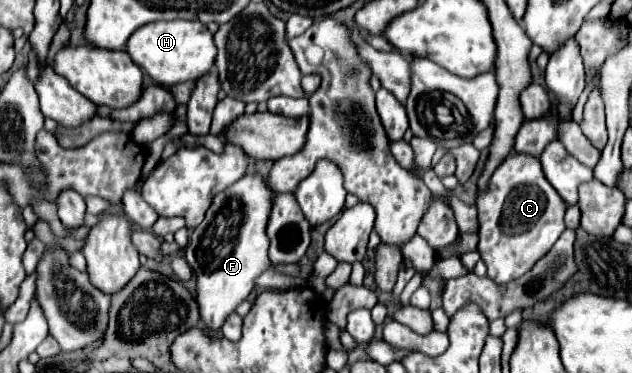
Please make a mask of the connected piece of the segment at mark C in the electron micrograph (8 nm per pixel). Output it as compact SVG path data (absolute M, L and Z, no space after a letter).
M512 152L494 170L486 184L486 192L476 200L480 222L478 252L488 268L488 278L506 284L526 274L564 232L566 202L554 192L542 176L540 160L534 156Z

